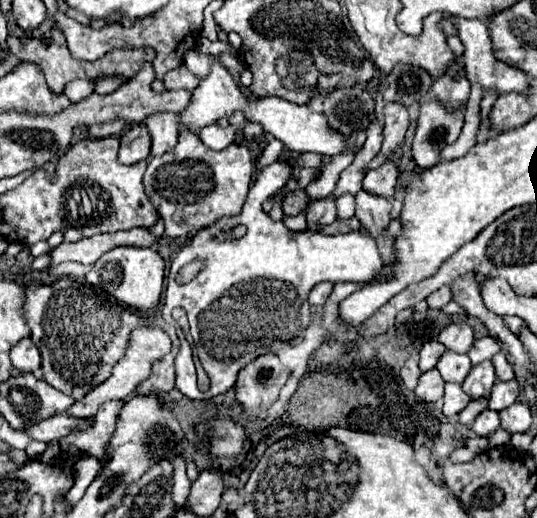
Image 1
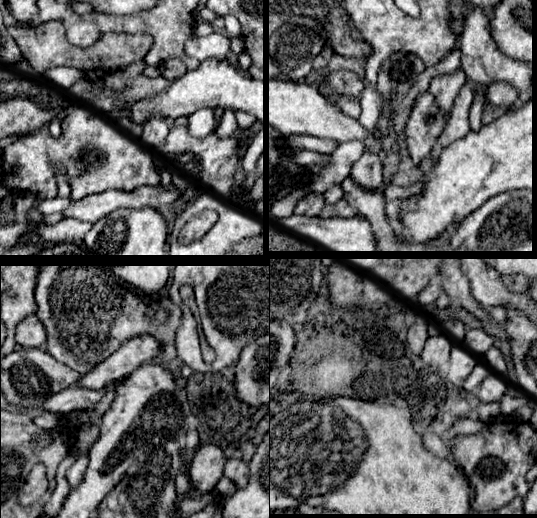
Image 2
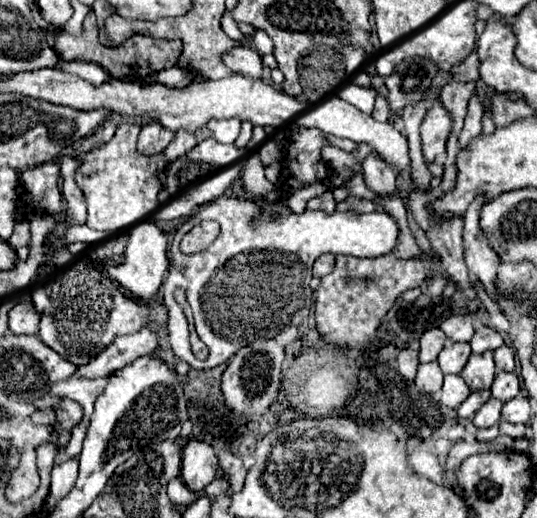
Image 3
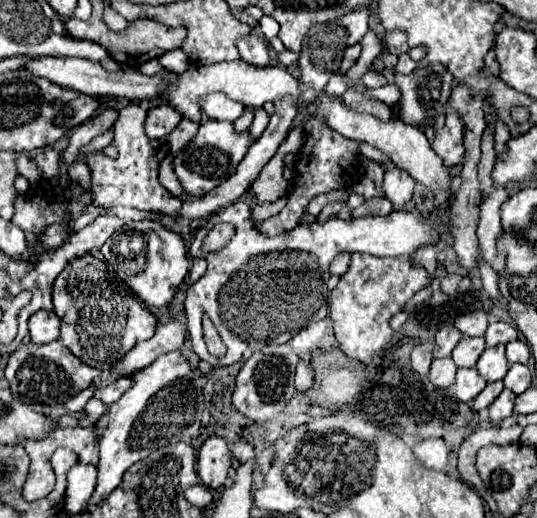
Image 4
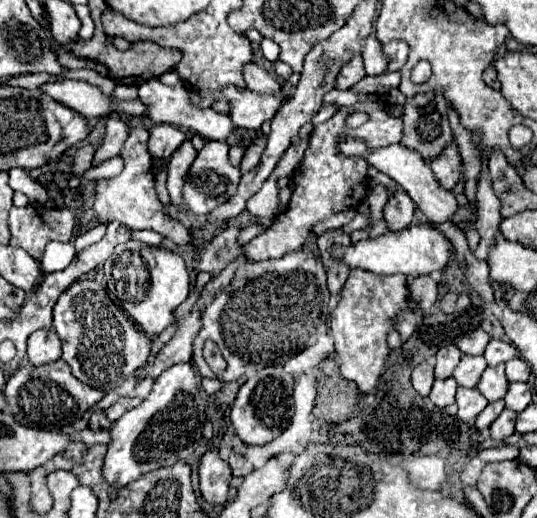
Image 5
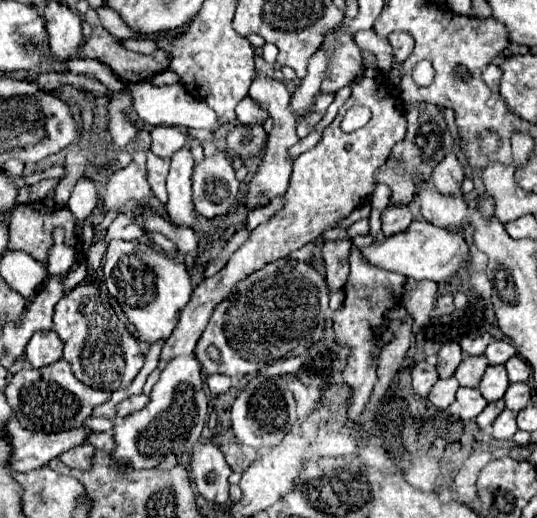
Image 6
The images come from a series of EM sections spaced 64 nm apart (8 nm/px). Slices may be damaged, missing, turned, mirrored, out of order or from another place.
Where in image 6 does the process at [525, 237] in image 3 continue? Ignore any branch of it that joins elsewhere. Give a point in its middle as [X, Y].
[527, 226]

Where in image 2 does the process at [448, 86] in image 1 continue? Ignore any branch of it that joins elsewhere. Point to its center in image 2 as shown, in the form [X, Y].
[443, 90]

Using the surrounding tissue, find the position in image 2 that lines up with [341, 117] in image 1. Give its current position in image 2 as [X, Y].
[335, 97]

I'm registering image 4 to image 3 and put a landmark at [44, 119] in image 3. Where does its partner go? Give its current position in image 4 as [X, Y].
[49, 102]

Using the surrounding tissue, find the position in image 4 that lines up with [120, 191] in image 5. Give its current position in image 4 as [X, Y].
[120, 171]

